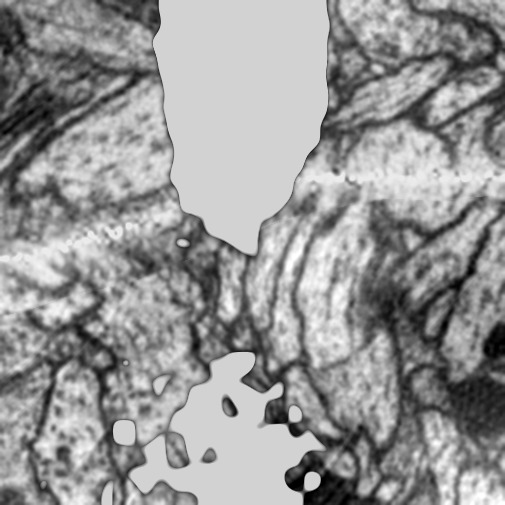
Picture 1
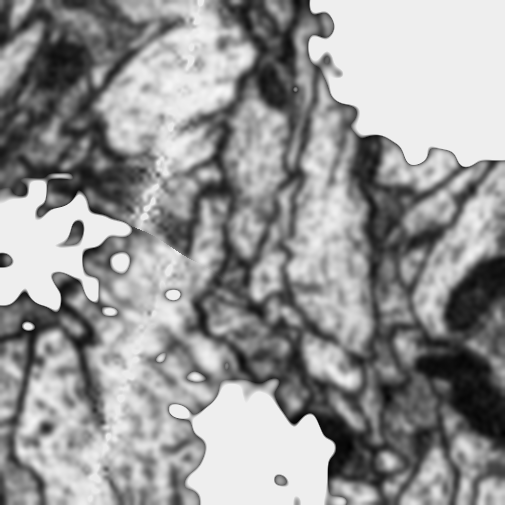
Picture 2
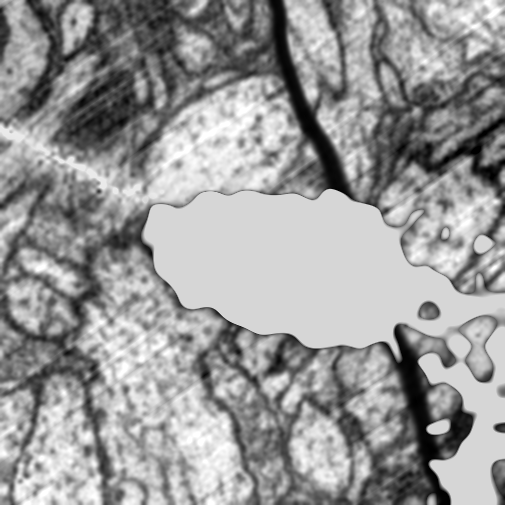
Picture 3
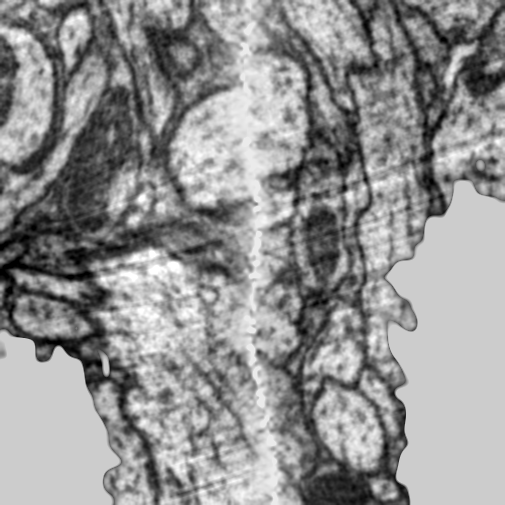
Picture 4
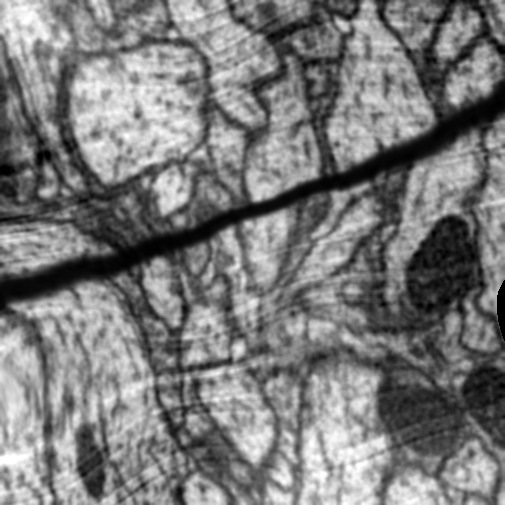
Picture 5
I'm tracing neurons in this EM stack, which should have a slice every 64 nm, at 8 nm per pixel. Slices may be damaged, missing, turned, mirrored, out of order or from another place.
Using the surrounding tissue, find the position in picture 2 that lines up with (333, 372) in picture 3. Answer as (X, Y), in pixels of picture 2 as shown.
(288, 277)

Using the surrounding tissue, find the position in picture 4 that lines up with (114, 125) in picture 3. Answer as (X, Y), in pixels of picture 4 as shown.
(116, 150)

